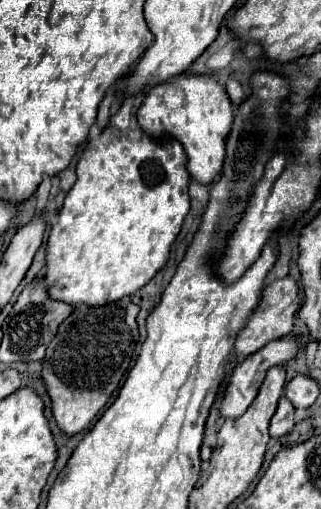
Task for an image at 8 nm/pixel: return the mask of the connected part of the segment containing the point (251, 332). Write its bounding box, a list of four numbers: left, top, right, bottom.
[235,275,301,355]

